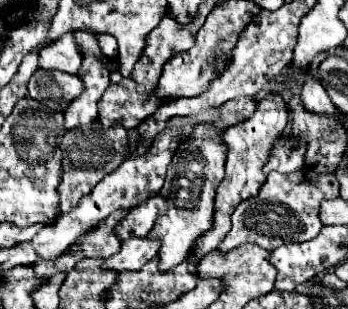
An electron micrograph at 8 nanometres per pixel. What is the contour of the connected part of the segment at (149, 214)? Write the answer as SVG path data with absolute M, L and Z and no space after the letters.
M152 196L126 214L120 226L116 226L116 236L120 238L120 242L132 236L148 236L148 232L154 228L156 218L162 216L162 212L166 212L166 200L162 200L160 196Z

